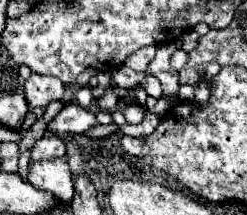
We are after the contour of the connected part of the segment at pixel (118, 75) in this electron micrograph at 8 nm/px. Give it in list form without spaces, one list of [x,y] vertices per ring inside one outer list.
[[[121,66],[119,70],[115,70],[113,72],[113,80],[115,80],[115,84],[117,86],[121,86],[121,88],[133,88],[139,80],[143,80],[143,78],[147,78],[147,72],[135,72],[135,70],[131,70],[131,68],[127,68],[127,66]]]

